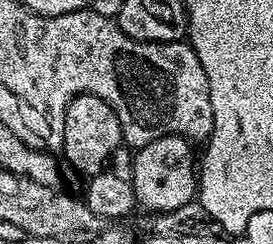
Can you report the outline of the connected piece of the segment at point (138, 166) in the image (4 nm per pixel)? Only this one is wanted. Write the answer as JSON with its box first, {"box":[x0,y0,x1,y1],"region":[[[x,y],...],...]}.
{"box":[130,135,198,213],"region":[[[167,135],[150,141],[150,145],[141,147],[135,152],[136,160],[132,163],[132,175],[130,174],[132,193],[137,204],[141,203],[146,210],[152,211],[148,213],[173,211],[178,209],[178,205],[193,202],[198,191],[198,171],[194,166],[194,159],[192,163],[192,147],[193,144],[180,135]]]}

